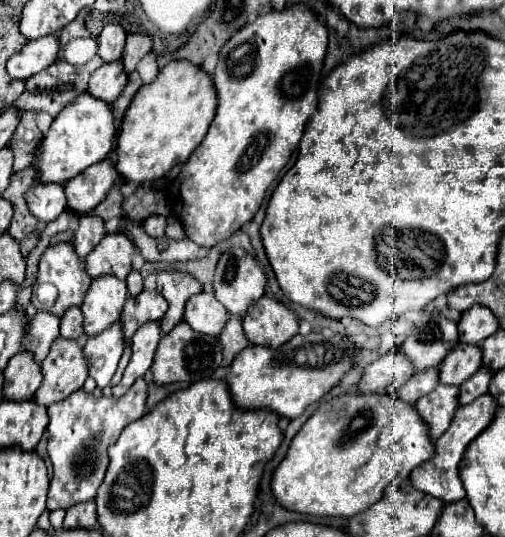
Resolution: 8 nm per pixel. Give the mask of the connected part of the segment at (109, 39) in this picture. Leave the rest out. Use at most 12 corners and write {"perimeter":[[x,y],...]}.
{"perimeter":[[108,23],[98,35],[98,55],[104,61],[122,57],[126,31]]}

